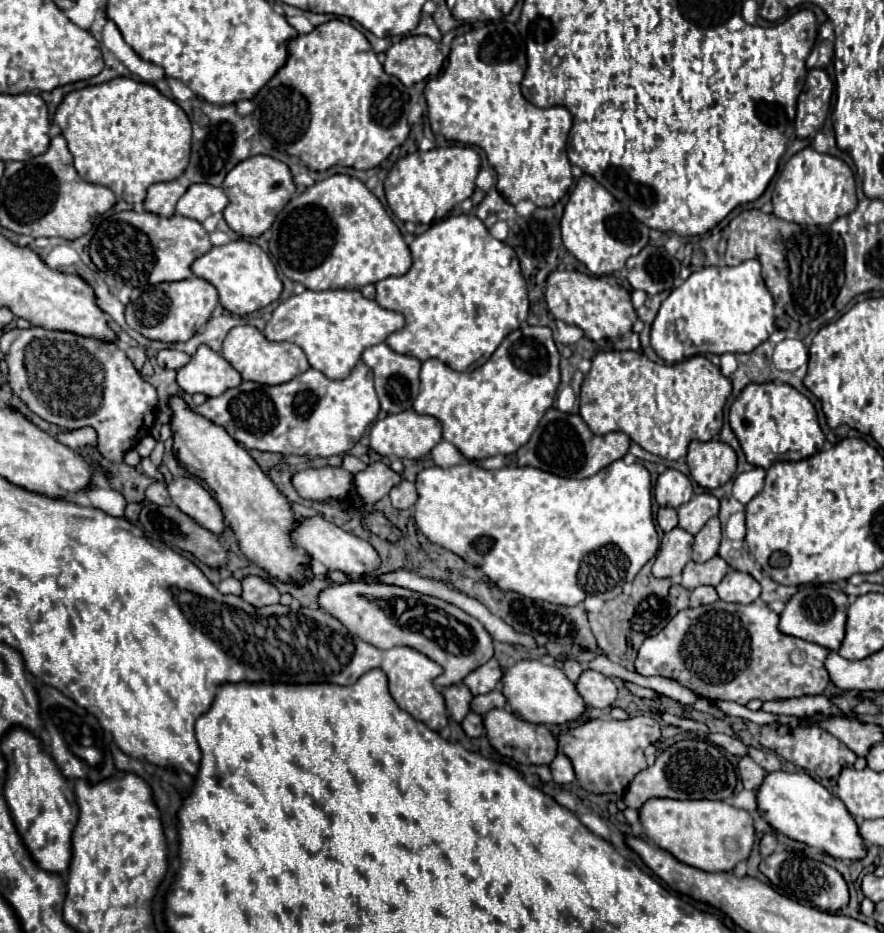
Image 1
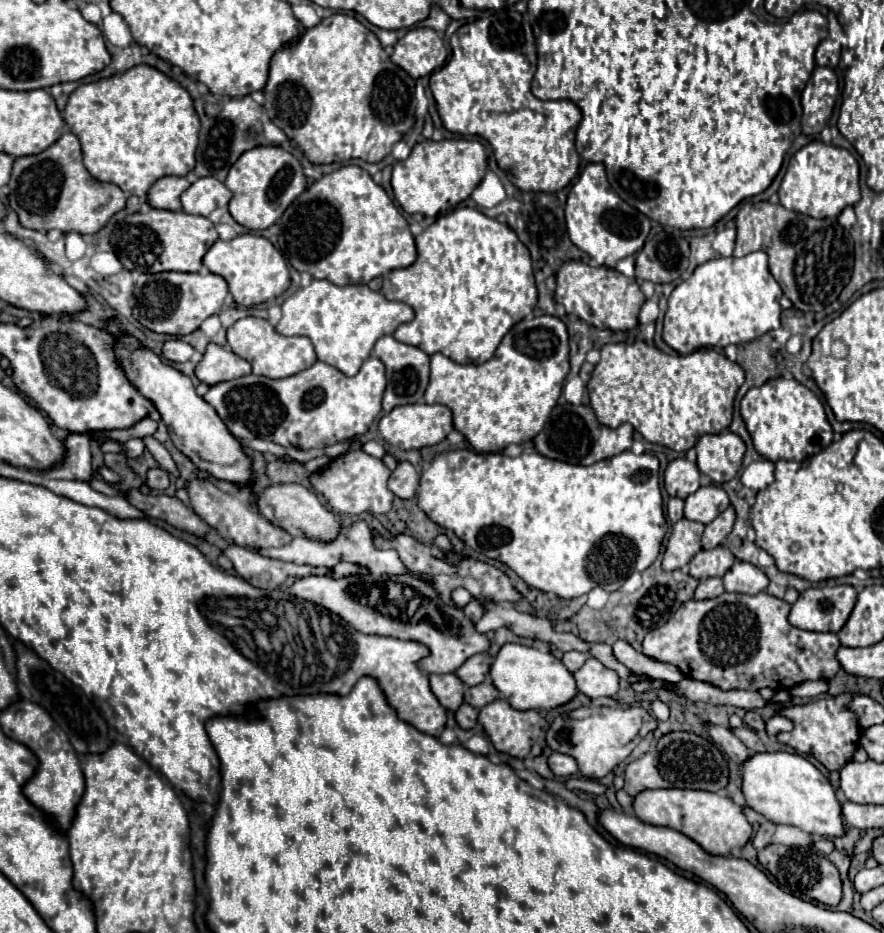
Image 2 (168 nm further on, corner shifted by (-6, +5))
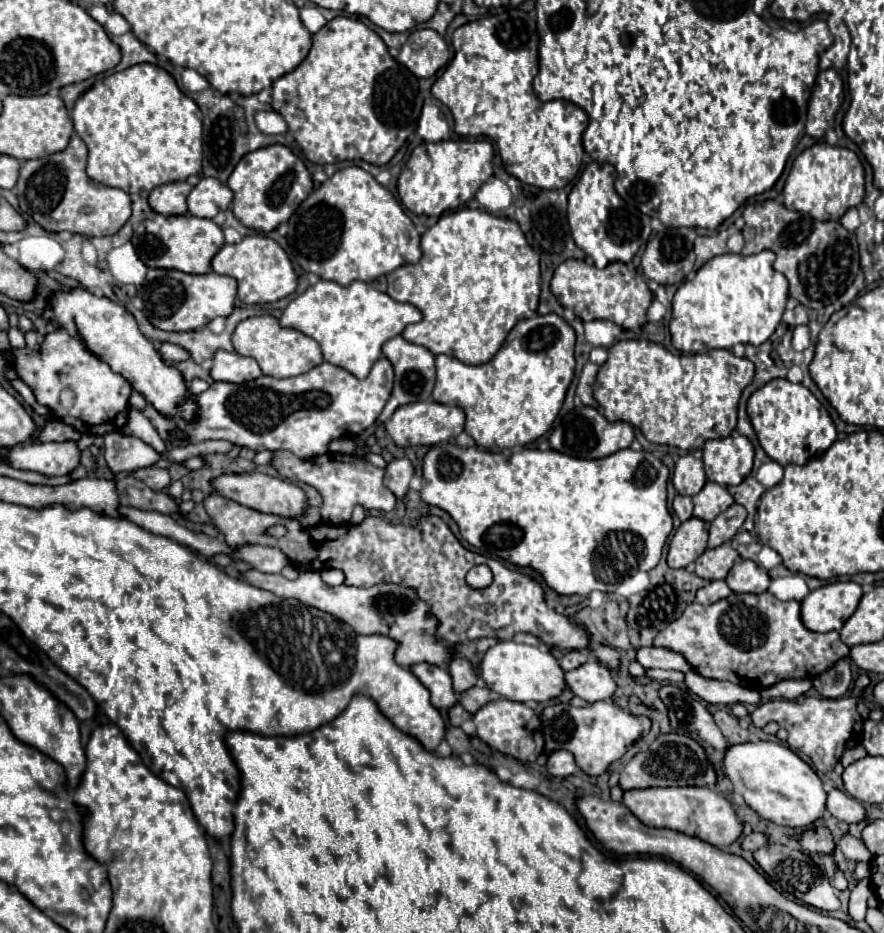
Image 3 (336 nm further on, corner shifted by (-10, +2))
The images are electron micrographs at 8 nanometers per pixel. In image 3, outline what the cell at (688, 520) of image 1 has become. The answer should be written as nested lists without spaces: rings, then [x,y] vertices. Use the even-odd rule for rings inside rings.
[[[708,481],[702,487],[702,491],[692,499],[694,499],[694,517],[704,521],[712,521],[716,515],[726,511],[734,503],[732,495],[728,495],[728,489],[714,481]]]

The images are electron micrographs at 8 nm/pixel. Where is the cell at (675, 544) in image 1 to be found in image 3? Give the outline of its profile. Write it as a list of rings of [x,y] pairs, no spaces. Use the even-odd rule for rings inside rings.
[[[690,517],[678,527],[668,547],[668,565],[672,569],[686,567],[704,553],[708,541],[708,527],[710,525],[698,517]]]

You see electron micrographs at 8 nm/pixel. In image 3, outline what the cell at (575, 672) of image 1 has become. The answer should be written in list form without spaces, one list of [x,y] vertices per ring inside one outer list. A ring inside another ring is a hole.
[[[568,651],[562,659],[560,659],[560,667],[564,671],[572,671],[576,667],[580,667],[582,663],[588,661],[588,655],[584,651]]]

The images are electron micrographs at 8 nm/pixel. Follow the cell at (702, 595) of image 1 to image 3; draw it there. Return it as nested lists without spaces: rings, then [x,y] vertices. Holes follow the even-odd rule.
[[[710,581],[708,585],[700,587],[696,593],[696,603],[710,605],[720,599],[726,599],[732,593],[732,589],[726,585],[726,581]]]

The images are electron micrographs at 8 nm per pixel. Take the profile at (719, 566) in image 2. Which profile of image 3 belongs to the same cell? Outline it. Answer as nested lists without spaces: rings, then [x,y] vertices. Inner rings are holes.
[[[724,543],[716,549],[706,549],[696,559],[696,575],[702,579],[710,579],[710,581],[724,579],[736,559],[738,559],[738,553],[730,547],[730,543]]]

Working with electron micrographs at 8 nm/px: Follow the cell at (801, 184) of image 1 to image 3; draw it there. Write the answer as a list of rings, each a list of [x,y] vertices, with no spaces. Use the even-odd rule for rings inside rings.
[[[824,141],[814,143],[802,151],[790,169],[784,185],[784,205],[792,211],[808,213],[818,221],[836,221],[846,209],[856,207],[864,199],[864,167],[858,155],[846,147],[832,147]],[[836,201],[840,207],[836,209]],[[834,203],[834,209],[832,209]]]

